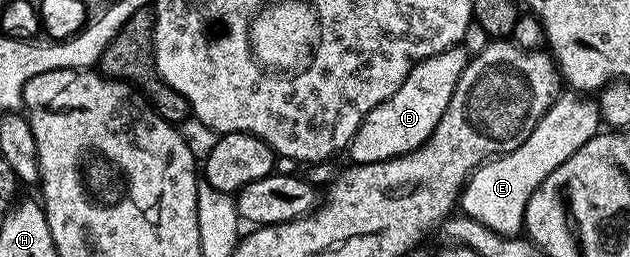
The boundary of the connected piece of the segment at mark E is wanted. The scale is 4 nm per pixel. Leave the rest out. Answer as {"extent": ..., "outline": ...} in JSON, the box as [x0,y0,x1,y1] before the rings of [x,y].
{"extent":[461,95,600,238],"outline":[[[560,95],[555,98],[537,127],[533,127],[529,139],[525,139],[517,151],[484,161],[467,178],[461,194],[461,209],[463,205],[462,212],[466,216],[502,237],[509,238],[524,232],[523,216],[533,191],[537,191],[537,187],[541,187],[541,183],[545,183],[549,174],[557,171],[557,167],[561,167],[569,155],[573,155],[600,132],[598,100],[570,96]]]}

